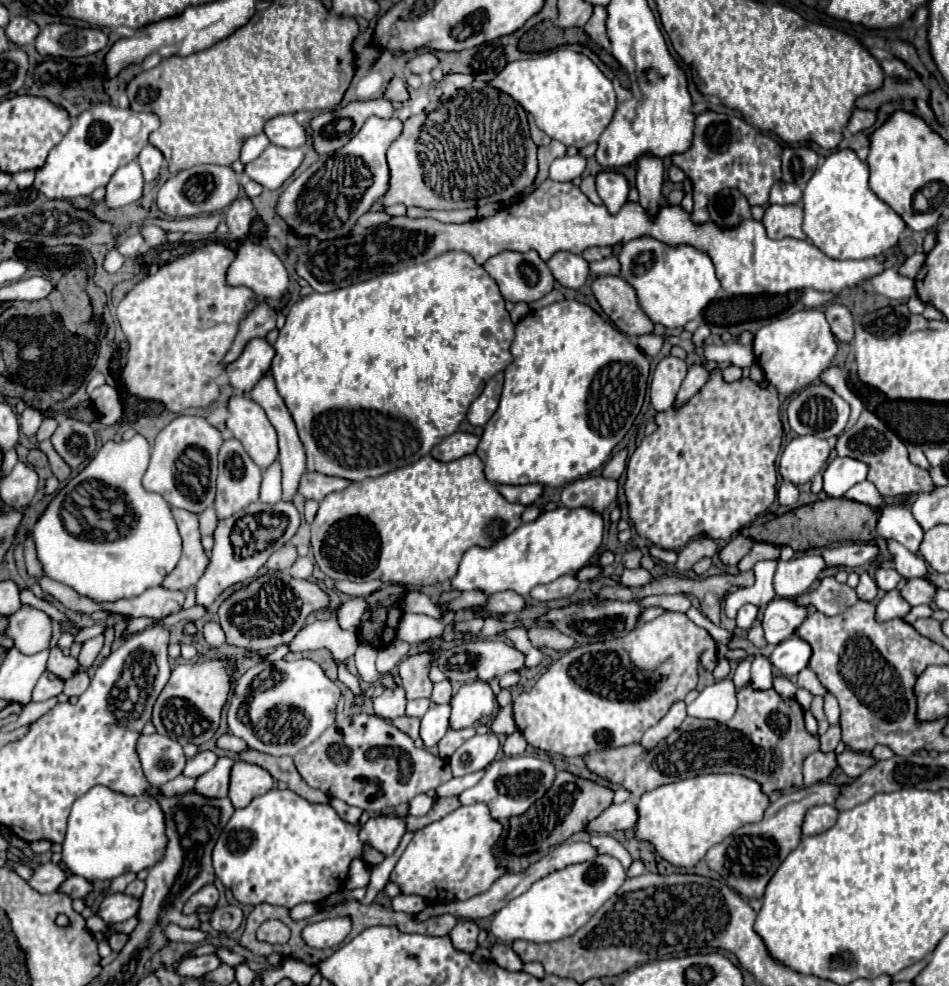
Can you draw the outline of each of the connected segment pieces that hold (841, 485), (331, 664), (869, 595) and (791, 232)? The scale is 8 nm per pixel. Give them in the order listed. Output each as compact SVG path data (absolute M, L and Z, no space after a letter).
M836 458L824 472L824 492L832 498L840 498L848 488L866 480L868 464L854 458Z
M302 652L302 654L296 654L298 658L310 658L314 662L318 662L322 666L322 670L326 672L326 676L330 680L336 680L336 662L332 658L332 654L314 654L314 652Z
M860 574L860 584L856 588L856 594L858 594L860 600L872 602L876 598L876 594L878 594L878 586L876 586L874 578L870 578L868 574Z
M798 204L790 206L768 206L762 220L770 238L798 238L804 240L802 232L803 211Z

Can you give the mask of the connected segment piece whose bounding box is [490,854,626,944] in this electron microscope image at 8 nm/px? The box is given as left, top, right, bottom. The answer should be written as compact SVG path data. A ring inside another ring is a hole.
M600 854L592 862L566 866L564 870L556 870L534 882L528 892L514 898L500 912L496 912L490 932L506 944L514 940L540 944L568 938L592 918L592 914L622 886L624 880L626 870L616 858L608 854Z

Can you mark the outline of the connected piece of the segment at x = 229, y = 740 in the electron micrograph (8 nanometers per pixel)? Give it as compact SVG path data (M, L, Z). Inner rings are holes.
M224 734L224 736L220 736L220 738L218 738L218 746L224 748L224 750L228 750L228 752L232 752L232 754L240 754L240 752L248 750L248 744L246 744L244 740L236 738L234 734Z

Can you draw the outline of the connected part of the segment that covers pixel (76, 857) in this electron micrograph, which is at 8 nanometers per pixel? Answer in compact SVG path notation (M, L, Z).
M94 786L82 798L78 798L68 816L66 838L62 842L62 864L70 874L92 880L114 880L124 872L140 872L144 868L152 868L166 848L166 832L164 832L164 814L158 802L148 796L126 796L116 794L108 786Z

